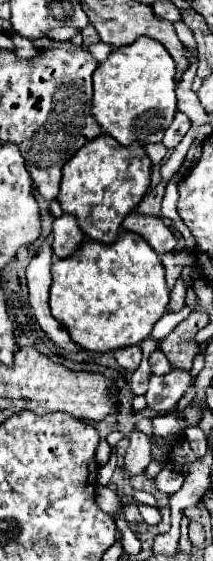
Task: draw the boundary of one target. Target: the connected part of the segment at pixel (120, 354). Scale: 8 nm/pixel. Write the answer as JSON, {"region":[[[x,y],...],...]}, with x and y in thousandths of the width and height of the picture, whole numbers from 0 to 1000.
{"region":[[[615,615],[615,619],[577,619],[577,622],[549,622],[540,626],[540,640],[549,647],[596,658],[596,661],[634,661],[662,647],[662,619],[653,615]]]}

